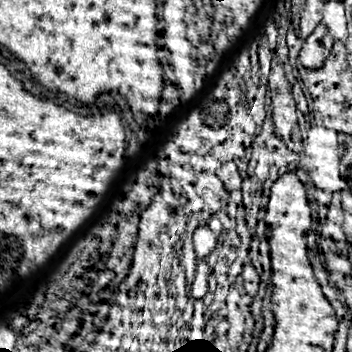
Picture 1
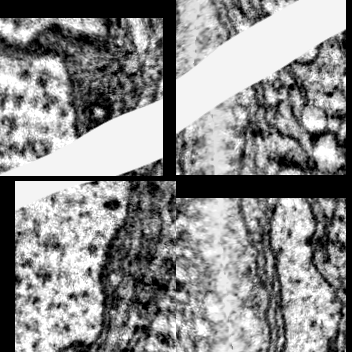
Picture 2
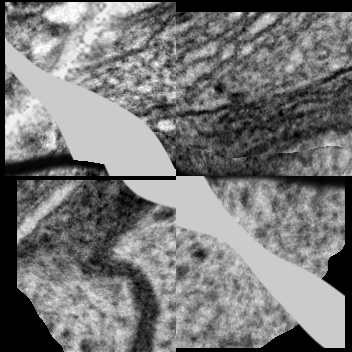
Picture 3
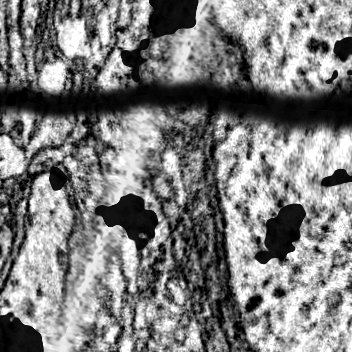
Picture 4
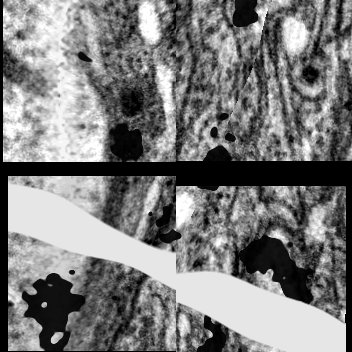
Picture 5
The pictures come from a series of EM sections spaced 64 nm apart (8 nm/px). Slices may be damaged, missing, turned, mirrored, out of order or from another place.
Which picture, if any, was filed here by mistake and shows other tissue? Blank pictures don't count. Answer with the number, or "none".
none

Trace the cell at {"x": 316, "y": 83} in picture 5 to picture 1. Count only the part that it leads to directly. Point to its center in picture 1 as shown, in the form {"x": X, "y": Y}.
{"x": 315, "y": 49}

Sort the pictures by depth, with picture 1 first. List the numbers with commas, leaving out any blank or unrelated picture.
1, 2, 3, 4, 5

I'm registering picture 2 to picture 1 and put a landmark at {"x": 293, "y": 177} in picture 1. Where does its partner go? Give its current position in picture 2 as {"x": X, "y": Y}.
{"x": 295, "y": 160}

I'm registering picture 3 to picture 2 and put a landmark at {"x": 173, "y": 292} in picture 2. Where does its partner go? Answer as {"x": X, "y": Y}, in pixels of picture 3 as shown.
{"x": 252, "y": 97}

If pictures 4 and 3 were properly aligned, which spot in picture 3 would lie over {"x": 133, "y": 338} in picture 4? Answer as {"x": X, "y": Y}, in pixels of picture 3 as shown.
{"x": 268, "y": 27}

